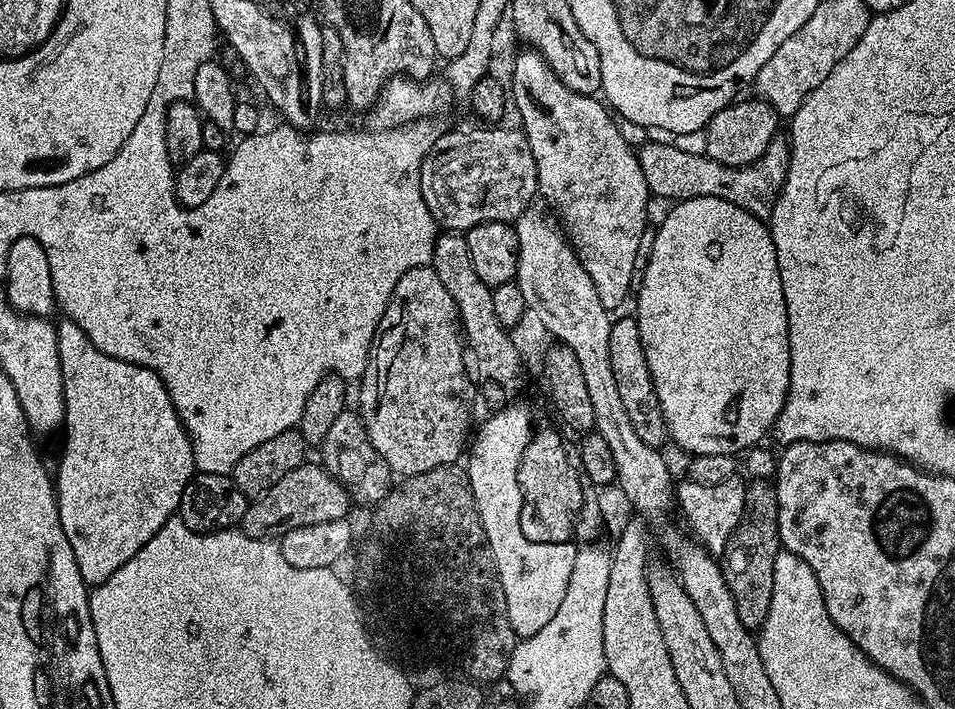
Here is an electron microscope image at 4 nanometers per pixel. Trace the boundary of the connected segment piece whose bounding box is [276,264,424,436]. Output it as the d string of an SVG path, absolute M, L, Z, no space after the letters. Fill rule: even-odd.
M413 264L412 267L401 272L396 283L392 285L392 291L388 293L388 300L384 304L384 312L380 313L380 320L376 322L376 328L372 328L372 340L368 340L368 352L364 352L364 368L360 368L360 372L340 372L340 368L336 368L336 364L332 364L332 368L328 368L328 372L320 372L320 380L316 380L316 384L312 384L312 392L308 392L308 396L304 396L304 408L300 408L300 416L296 416L296 420L292 424L288 424L288 428L281 428L280 432L276 432L278 436L291 434L308 436L306 434L306 420L308 420L306 416L312 416L310 402L316 398L322 384L332 384L332 382L342 384L340 406L344 408L348 421L356 418L362 422L365 416L376 414L384 408L384 392L388 392L388 376L391 375L395 357L399 355L399 337L405 337L408 334L408 300L412 300L408 284L412 280L412 273L420 272L423 268Z

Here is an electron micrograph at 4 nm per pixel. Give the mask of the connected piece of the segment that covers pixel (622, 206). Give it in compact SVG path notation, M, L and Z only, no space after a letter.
M538 54L533 59L518 58L510 81L514 104L520 107L520 116L524 119L523 132L528 137L537 162L539 187L556 208L560 207L559 219L570 233L571 243L595 282L602 302L609 310L615 310L627 298L632 283L634 288L650 255L649 249L643 246L644 239L650 236L650 189L648 179L644 177L644 168L640 165L640 157L620 133L619 123L612 121L613 113L603 103L600 105L595 95L575 92L566 86L543 56Z

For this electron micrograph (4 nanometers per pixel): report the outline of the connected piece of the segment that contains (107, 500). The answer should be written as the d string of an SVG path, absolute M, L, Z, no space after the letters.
M91 350L92 352L88 352L85 356L80 356L76 360L76 369L71 369L70 372L70 420L72 416L72 425L68 428L68 441L64 444L64 457L60 460L60 476L64 479L64 488L68 491L68 496L72 499L72 524L71 527L74 529L76 527L75 535L78 537L80 535L80 540L84 543L84 552L82 548L82 556L83 559L86 561L88 559L87 567L91 569L93 568L94 571L100 575L100 578L107 578L110 576L115 576L117 570L122 567L126 562L130 562L130 558L134 558L134 554L138 554L138 550L142 550L142 546L146 546L154 537L157 536L161 530L164 529L164 525L168 523L168 519L170 518L170 513L172 508L176 507L176 502L180 499L180 492L183 492L183 486L185 485L185 481L188 481L191 477L195 477L197 475L198 469L196 466L196 453L192 451L192 437L189 436L187 428L184 427L184 421L180 419L180 416L176 413L176 408L172 404L172 394L167 384L165 384L164 380L157 372L154 371L152 368L144 368L141 364L131 364L130 362L126 362L125 360L120 360L117 356L107 356L104 352L99 350Z

